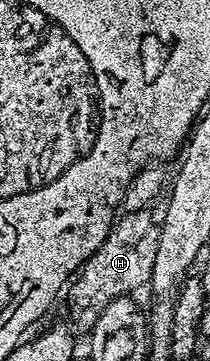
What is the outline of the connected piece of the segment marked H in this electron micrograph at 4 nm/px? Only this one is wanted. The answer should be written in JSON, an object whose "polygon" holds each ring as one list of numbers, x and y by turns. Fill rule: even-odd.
{"polygon":[[152,205,139,212,127,211,116,218,105,241,87,258,81,270,70,280,67,299,71,302,70,322,76,328,90,332,99,322,101,313,113,301,130,296,138,287,146,288,151,281,153,261,157,261,157,245,165,225,167,208]]}

